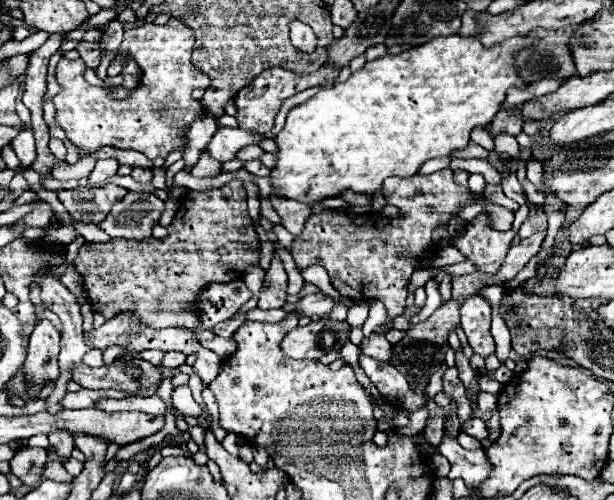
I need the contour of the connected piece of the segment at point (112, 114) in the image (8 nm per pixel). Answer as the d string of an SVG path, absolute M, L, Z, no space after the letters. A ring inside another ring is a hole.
M171 18L163 26L145 24L141 28L125 30L119 52L129 52L143 70L139 88L135 88L127 100L113 100L105 88L91 86L83 78L83 70L87 66L81 58L73 62L61 58L55 76L61 92L52 99L55 105L55 120L75 146L87 150L87 156L73 166L57 162L53 166L53 178L87 178L95 166L93 152L105 146L137 150L149 160L155 160L159 156L165 158L175 148L187 146L187 138L183 134L187 134L191 122L203 116L203 108L197 100L193 100L191 92L195 90L195 86L209 86L209 76L197 72L197 68L191 64L193 46L193 30L177 18Z

